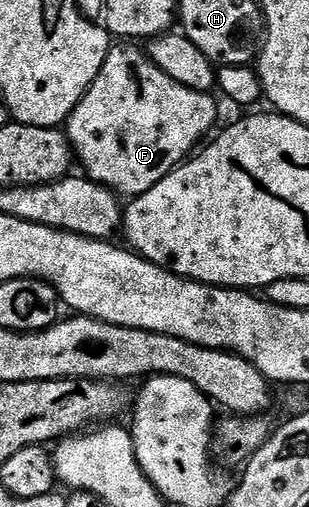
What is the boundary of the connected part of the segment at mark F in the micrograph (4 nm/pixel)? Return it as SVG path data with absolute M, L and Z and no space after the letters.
M113 46L109 50L106 61L98 73L98 77L94 77L90 89L84 94L82 101L78 101L78 105L72 110L72 116L70 116L66 124L68 143L72 147L73 156L78 160L79 166L80 163L84 166L83 174L87 178L93 179L96 183L101 183L103 187L108 187L121 197L135 197L146 193L150 189L154 189L154 185L158 185L158 181L162 181L162 177L169 175L174 168L179 167L181 163L185 162L201 146L200 138L216 123L216 103L211 99L212 97L209 92L195 91L186 85L178 85L178 81L166 77L166 73L162 73L162 69L155 67L152 60L148 58L141 48L139 51L136 47Z

